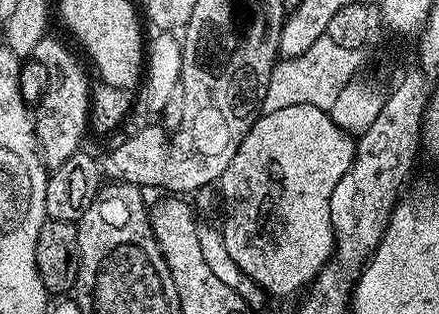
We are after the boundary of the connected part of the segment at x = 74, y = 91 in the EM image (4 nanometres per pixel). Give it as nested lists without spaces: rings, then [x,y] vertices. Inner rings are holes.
[[[51,37],[44,38],[41,44],[41,55],[51,62],[47,71],[47,88],[39,99],[39,108],[34,108],[35,139],[39,143],[39,153],[43,156],[48,168],[54,169],[69,157],[80,154],[79,142],[83,134],[88,134],[87,114],[91,108],[91,89],[89,78],[75,64],[75,55],[67,47],[54,43]]]

